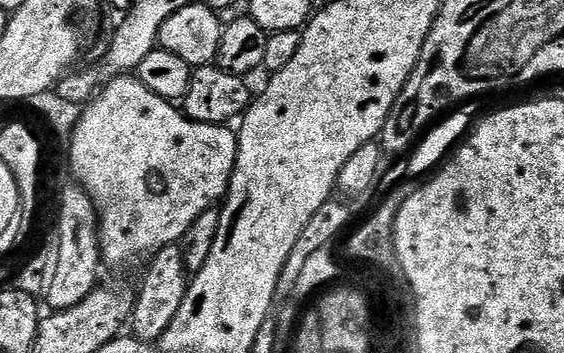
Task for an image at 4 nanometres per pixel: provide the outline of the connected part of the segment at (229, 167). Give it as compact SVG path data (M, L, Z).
M124 74L108 79L106 82L108 84L97 92L94 99L82 109L79 122L69 137L71 172L80 180L76 181L95 205L102 263L104 265L112 264L115 268L131 268L134 264L141 263L140 265L142 265L144 262L150 261L155 253L165 247L178 245L186 236L189 226L193 226L193 222L197 222L197 218L201 218L201 214L205 214L205 210L216 207L226 197L239 153L239 137L230 127L221 124L202 124L196 120L190 120L172 101L153 94L153 90L146 88L134 75Z

